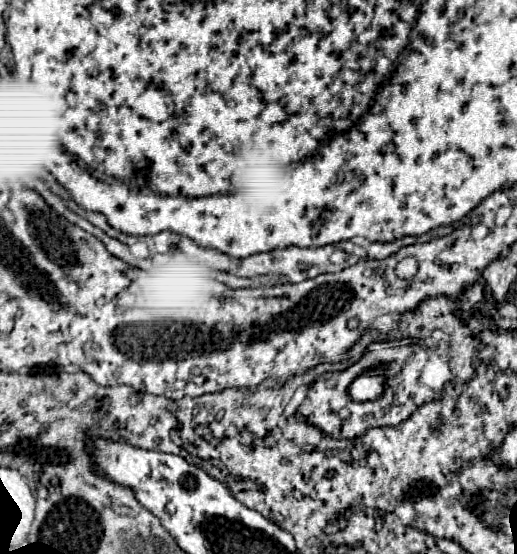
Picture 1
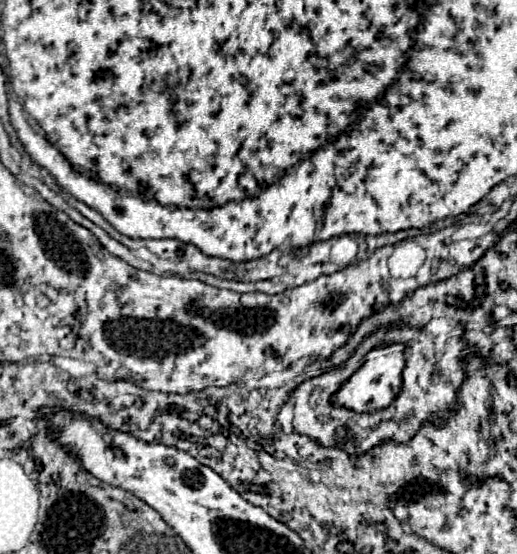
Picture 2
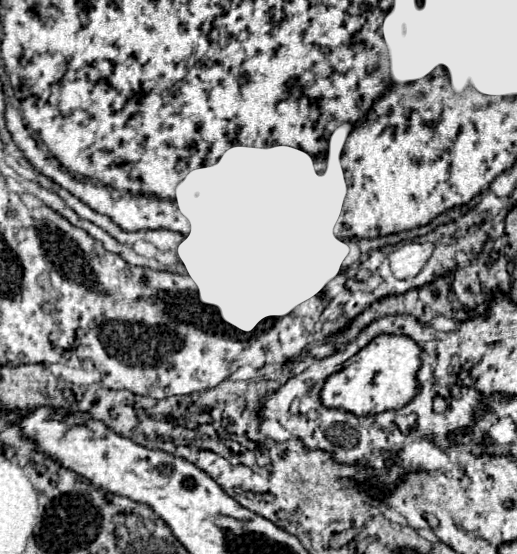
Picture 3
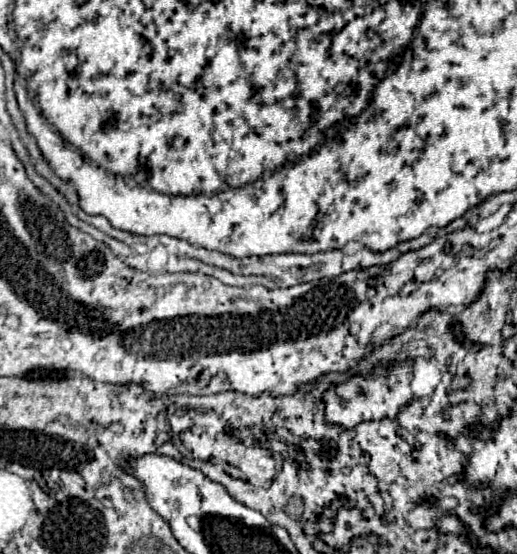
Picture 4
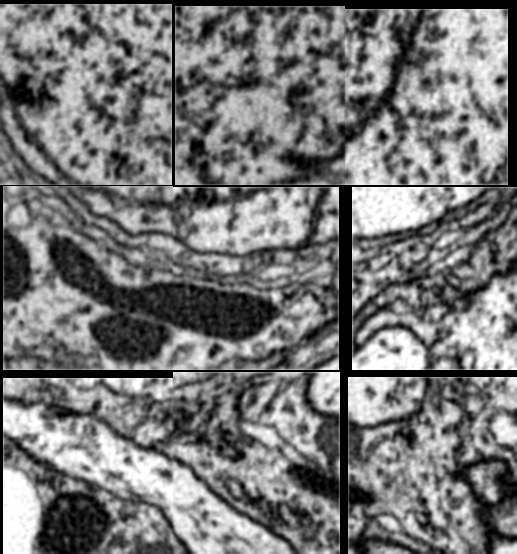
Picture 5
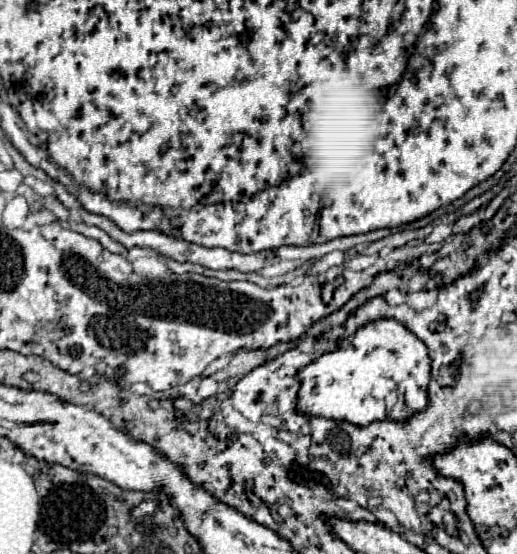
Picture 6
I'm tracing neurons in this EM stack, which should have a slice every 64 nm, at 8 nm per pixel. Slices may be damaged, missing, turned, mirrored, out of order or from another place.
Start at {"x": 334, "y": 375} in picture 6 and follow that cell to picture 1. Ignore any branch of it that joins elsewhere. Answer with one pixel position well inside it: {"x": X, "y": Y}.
{"x": 371, "y": 385}

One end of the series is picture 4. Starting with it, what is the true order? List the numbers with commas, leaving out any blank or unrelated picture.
4, 1, 2, 3, 5, 6

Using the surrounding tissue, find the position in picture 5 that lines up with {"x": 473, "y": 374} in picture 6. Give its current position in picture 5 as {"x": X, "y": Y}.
{"x": 476, "y": 381}

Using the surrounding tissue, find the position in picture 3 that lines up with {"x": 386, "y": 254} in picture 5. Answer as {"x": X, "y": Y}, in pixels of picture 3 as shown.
{"x": 381, "y": 253}

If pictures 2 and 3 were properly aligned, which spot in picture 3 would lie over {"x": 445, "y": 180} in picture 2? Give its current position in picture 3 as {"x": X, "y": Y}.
{"x": 443, "y": 178}

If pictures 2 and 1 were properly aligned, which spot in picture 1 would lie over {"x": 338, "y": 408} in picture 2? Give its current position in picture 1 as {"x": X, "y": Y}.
{"x": 336, "y": 402}

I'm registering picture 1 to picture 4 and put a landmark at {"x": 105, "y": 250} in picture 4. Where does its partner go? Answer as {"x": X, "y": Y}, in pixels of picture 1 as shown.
{"x": 104, "y": 248}

